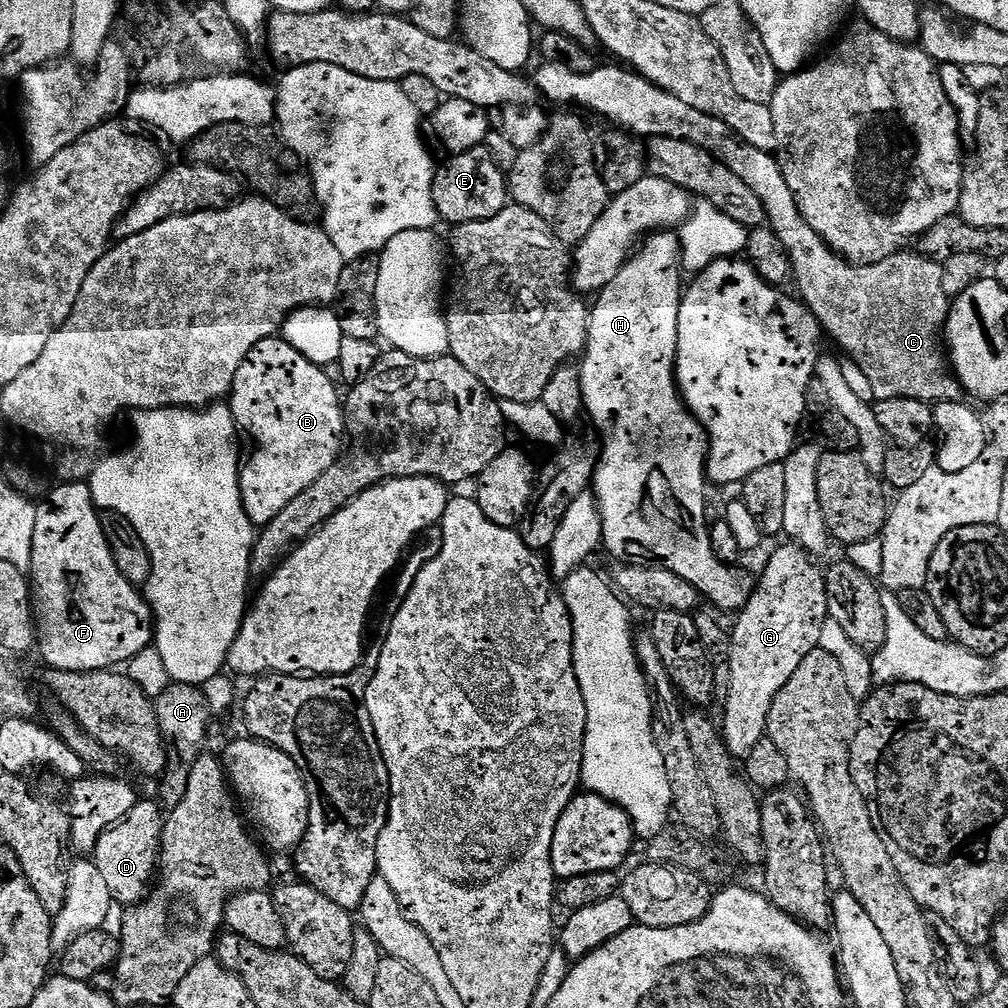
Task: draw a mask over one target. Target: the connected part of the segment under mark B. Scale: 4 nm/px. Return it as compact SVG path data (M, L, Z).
M273 338L258 342L258 346L246 354L242 366L238 366L238 374L234 374L230 407L236 427L243 435L245 432L256 447L256 453L243 461L240 470L242 506L253 526L263 526L278 518L284 507L294 502L298 494L314 486L314 482L318 482L318 478L322 478L342 454L346 444L342 396L336 393L337 381L332 381L324 372L327 371L321 365L298 354L298 350L283 338Z

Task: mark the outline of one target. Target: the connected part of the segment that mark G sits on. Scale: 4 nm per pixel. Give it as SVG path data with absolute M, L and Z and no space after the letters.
M784 542L784 545L773 554L768 560L768 565L764 568L764 573L758 576L755 581L752 597L746 602L746 606L740 609L735 617L736 625L730 628L730 643L726 649L726 659L730 666L730 678L728 679L728 687L724 700L724 720L722 719L722 731L724 733L724 741L730 750L730 754L737 758L747 758L750 750L754 750L754 746L758 746L758 742L765 739L768 730L768 715L770 714L770 706L774 702L774 698L778 694L778 690L782 690L782 686L786 686L786 682L790 682L790 677L793 676L794 670L798 670L798 666L802 666L802 658L806 658L806 654L810 654L814 649L820 647L819 639L822 636L822 626L824 621L829 619L828 614L828 595L826 594L826 582L824 581L825 573L820 572L820 568L815 559L809 556L803 548L791 542Z

